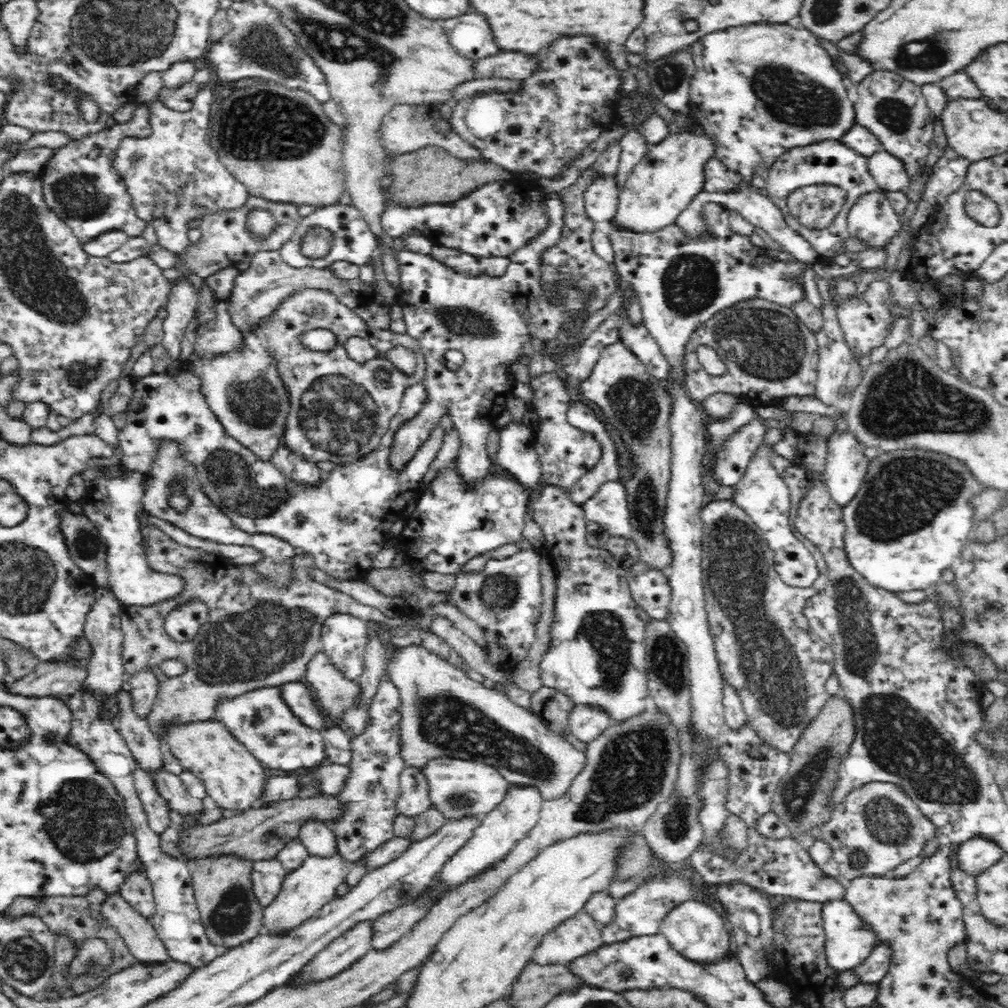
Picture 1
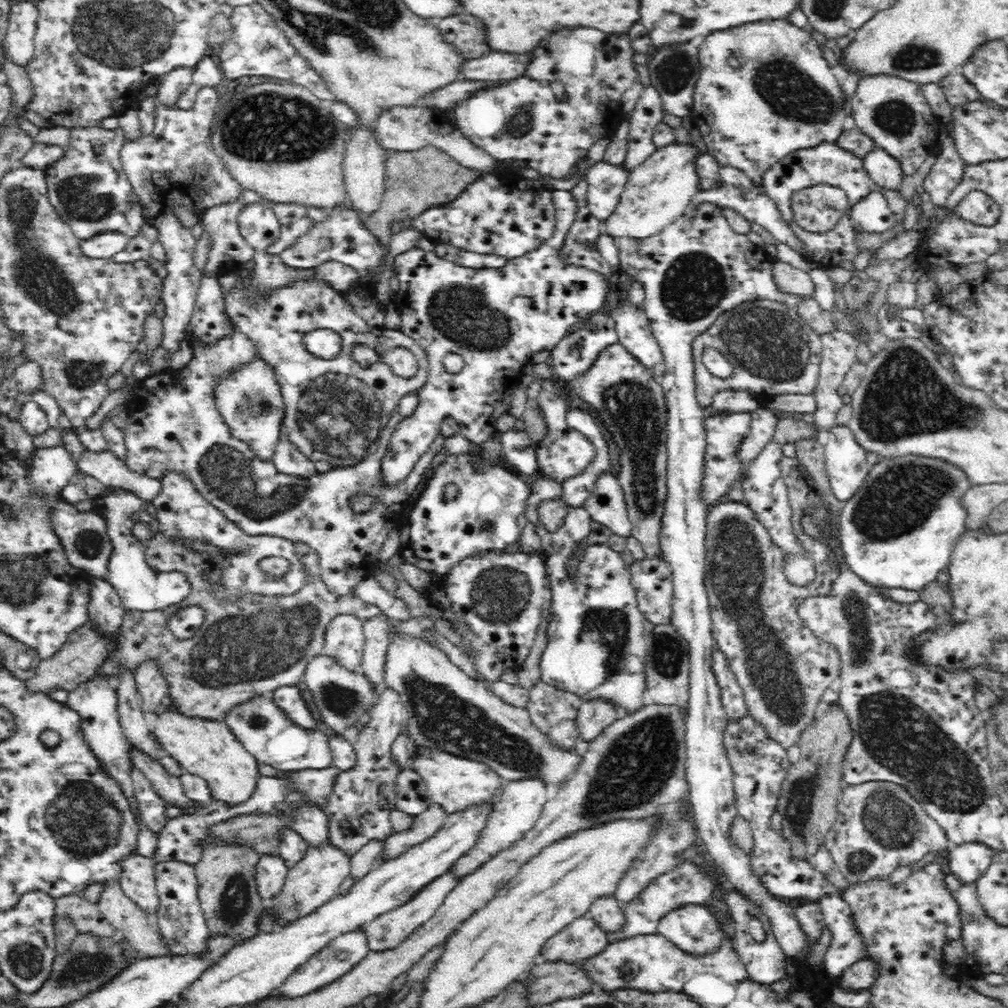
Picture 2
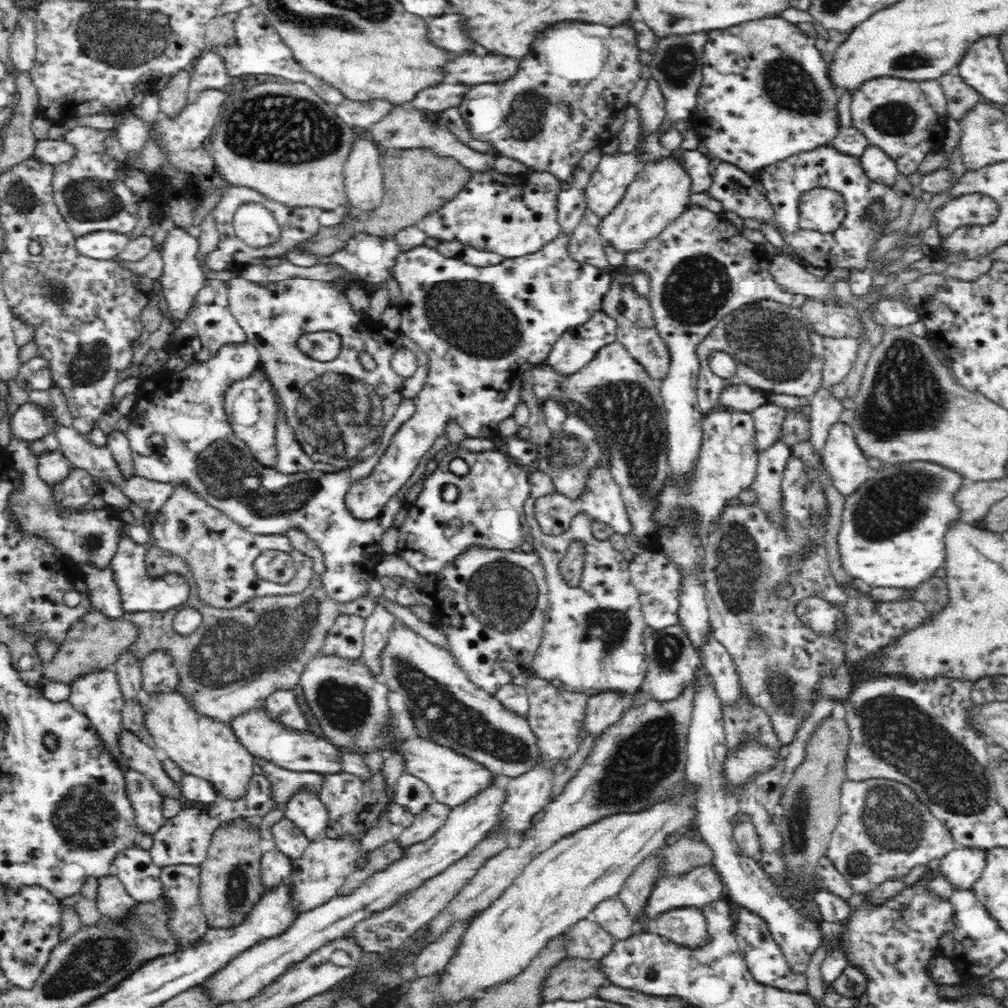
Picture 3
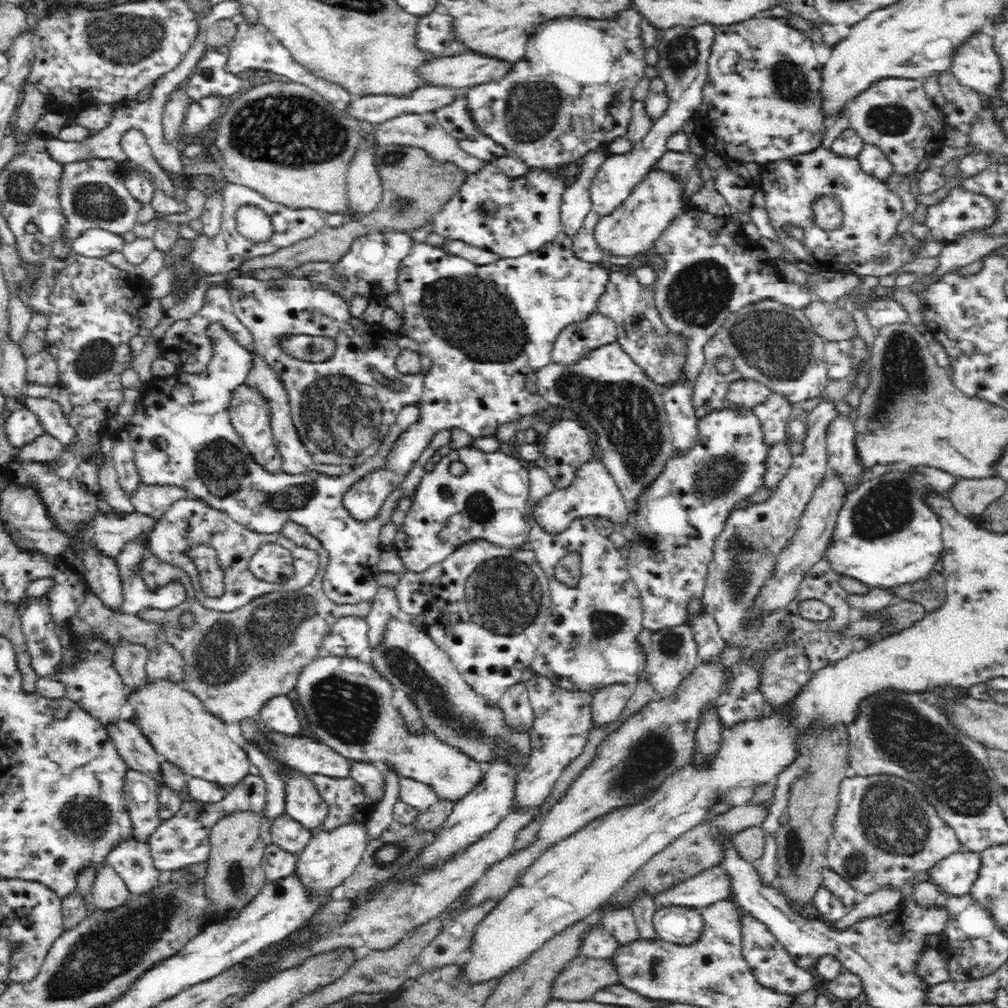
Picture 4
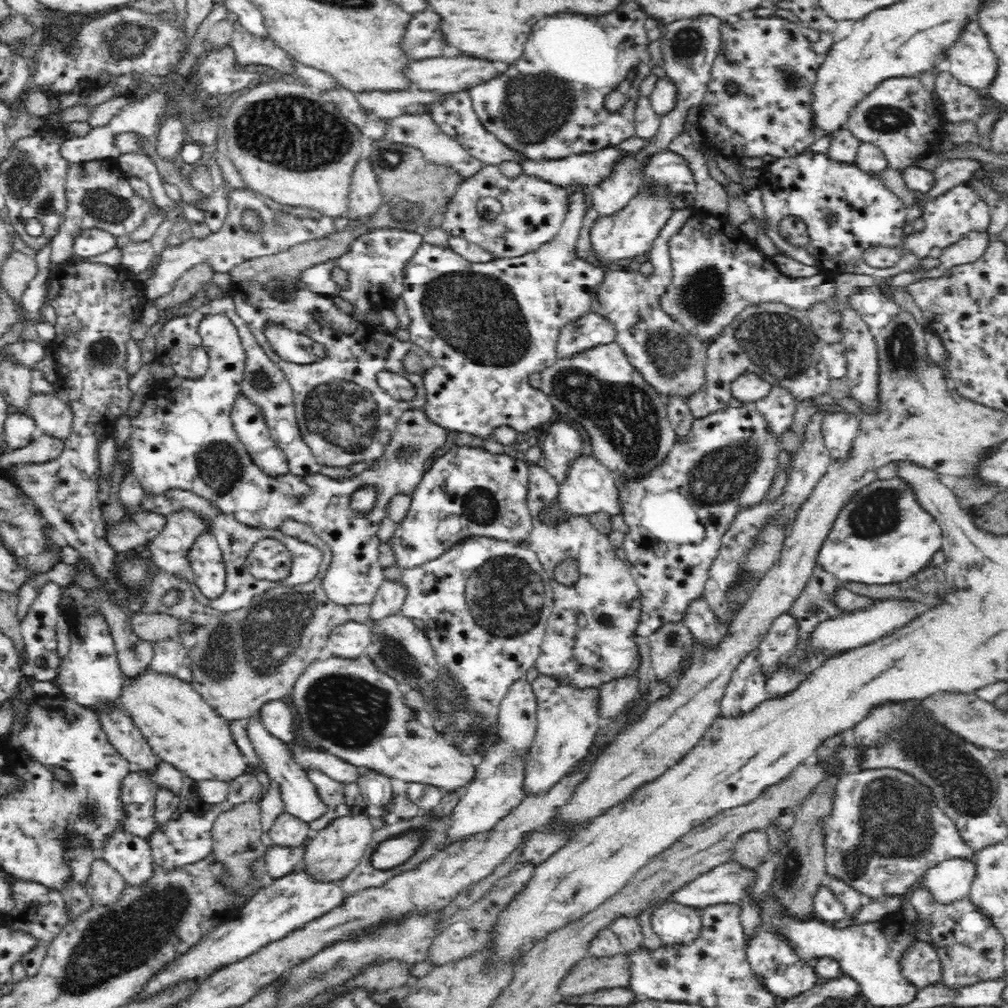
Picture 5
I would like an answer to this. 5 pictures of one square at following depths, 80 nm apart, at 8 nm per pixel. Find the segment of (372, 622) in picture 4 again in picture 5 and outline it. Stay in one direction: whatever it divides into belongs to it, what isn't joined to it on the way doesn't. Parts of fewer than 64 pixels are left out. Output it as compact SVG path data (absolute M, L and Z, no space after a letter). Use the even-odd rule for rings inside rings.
M400 578L400 580L384 579L374 601L370 604L369 620L377 621L385 616L400 612L404 601L406 601L408 592L408 588L402 578Z

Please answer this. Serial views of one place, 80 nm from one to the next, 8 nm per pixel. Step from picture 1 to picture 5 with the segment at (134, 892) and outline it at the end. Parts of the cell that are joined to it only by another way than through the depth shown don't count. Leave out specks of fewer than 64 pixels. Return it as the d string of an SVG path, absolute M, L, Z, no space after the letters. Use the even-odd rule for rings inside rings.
M122 828L107 834L100 850L126 883L143 883L153 873L153 856L148 839Z

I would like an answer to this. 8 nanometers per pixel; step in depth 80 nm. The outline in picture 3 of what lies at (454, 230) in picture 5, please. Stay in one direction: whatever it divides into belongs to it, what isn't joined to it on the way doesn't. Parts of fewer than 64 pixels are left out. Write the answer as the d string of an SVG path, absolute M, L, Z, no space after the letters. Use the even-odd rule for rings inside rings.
M492 167L476 171L458 194L440 210L428 214L422 223L424 232L434 239L458 240L466 246L496 252L504 259L518 258L541 250L560 233L558 194L562 181L550 171L507 175Z

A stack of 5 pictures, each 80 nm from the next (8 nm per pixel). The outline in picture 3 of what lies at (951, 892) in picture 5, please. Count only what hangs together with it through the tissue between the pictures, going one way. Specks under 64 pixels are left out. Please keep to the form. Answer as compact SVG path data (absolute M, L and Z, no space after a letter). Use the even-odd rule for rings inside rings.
M958 847L932 865L933 874L948 881L954 890L971 890L985 865L985 851Z

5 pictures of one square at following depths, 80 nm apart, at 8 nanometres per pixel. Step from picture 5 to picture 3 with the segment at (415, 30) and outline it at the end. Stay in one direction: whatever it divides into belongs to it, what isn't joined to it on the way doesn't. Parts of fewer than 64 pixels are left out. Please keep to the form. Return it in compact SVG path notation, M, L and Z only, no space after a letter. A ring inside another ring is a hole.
M444 14L444 16L434 16L426 20L426 34L432 46L444 50L446 54L462 56L472 52L470 40L464 36L460 30L460 20L462 16L456 14Z

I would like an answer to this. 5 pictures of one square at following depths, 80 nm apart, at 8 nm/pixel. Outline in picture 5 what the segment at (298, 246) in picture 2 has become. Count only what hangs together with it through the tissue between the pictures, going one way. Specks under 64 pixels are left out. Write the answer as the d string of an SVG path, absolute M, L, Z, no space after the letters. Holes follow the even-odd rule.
M386 227L368 230L350 243L346 254L326 263L303 270L299 280L306 290L328 297L340 297L351 304L351 317L356 322L367 323L368 312L391 309L404 292L404 270L418 248L422 236L411 230Z

